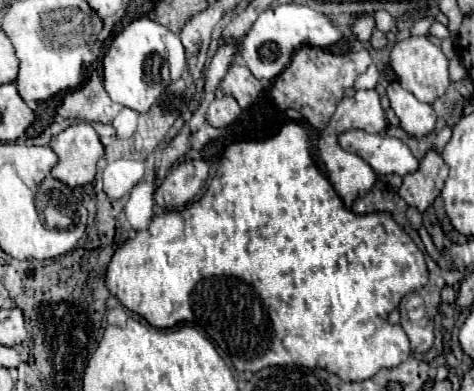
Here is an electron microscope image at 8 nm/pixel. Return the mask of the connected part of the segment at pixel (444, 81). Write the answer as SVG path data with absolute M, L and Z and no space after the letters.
M411 36L409 40L397 42L391 50L391 68L399 76L399 84L425 104L433 104L437 98L441 98L451 84L445 54L425 36Z

